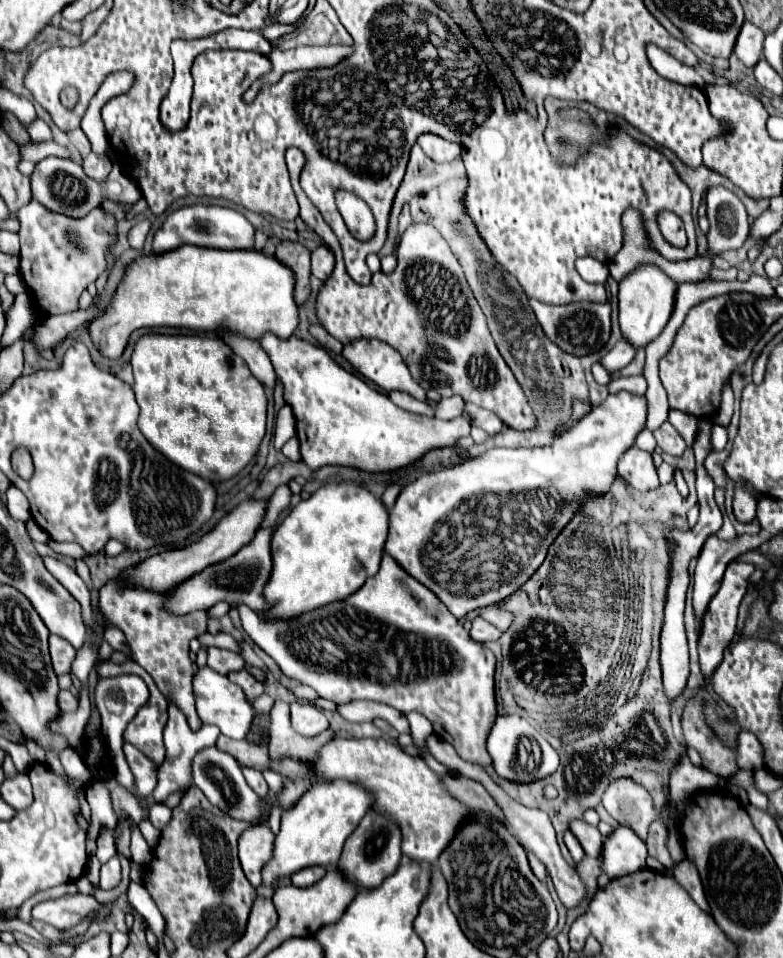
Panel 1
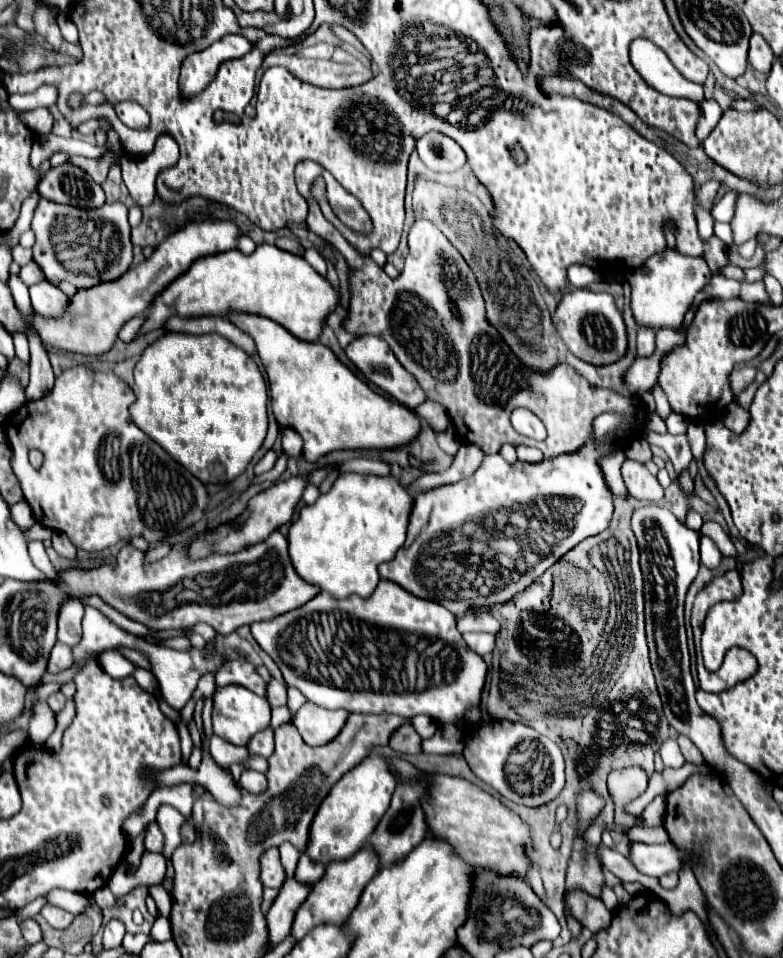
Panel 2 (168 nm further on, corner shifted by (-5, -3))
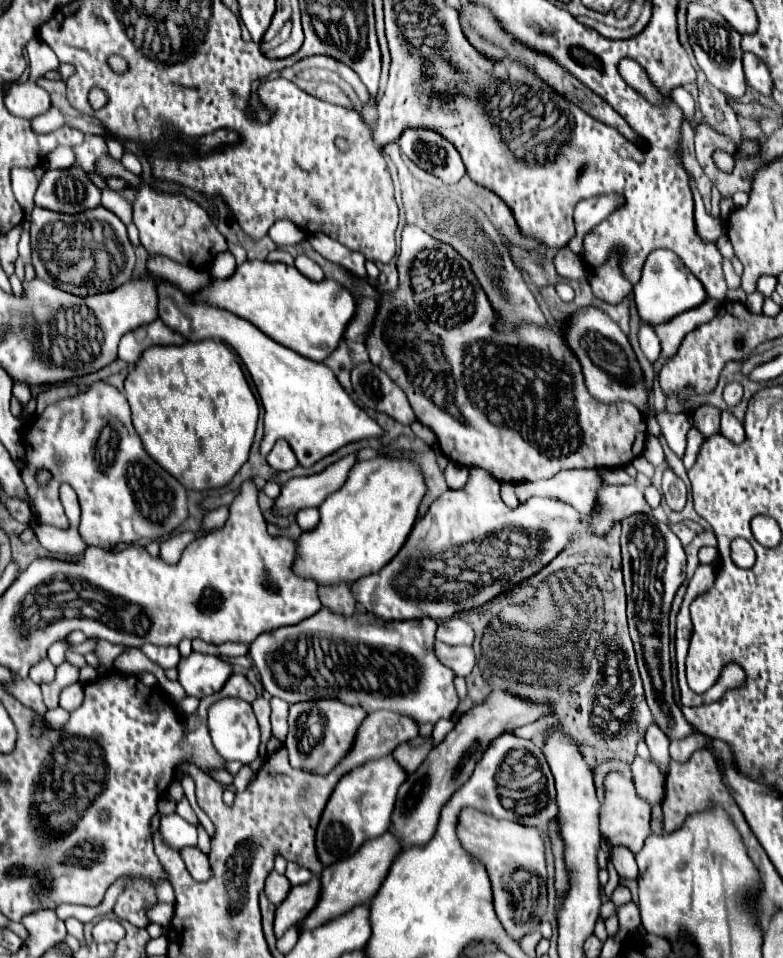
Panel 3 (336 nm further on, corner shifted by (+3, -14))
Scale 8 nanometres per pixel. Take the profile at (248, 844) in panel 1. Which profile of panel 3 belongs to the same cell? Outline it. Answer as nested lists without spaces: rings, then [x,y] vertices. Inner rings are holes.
[[[272,872],[272,874],[268,876],[268,880],[266,880],[264,892],[266,892],[268,900],[278,906],[280,902],[284,902],[284,898],[286,898],[288,892],[290,892],[290,888],[292,888],[292,884],[286,880],[286,876],[280,876],[278,872]]]

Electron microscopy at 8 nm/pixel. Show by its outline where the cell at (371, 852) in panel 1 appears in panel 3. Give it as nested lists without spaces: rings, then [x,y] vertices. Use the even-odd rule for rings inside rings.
[[[494,690],[482,704],[472,706],[472,710],[468,712],[462,712],[454,730],[448,732],[448,736],[428,754],[428,758],[416,772],[408,774],[408,780],[398,792],[390,830],[394,830],[394,834],[402,840],[402,846],[420,846],[426,844],[430,836],[434,836],[442,806],[470,778],[470,772],[474,772],[474,766],[482,758],[482,748],[486,750],[490,742],[498,738],[498,734],[532,724],[544,714],[548,714],[548,706],[528,702],[506,690]]]

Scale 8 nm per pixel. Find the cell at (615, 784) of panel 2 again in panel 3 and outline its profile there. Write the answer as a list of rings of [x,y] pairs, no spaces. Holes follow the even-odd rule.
[[[636,756],[634,762],[630,764],[630,770],[641,798],[644,798],[652,807],[663,799],[665,777],[654,762],[642,760],[640,756]]]

